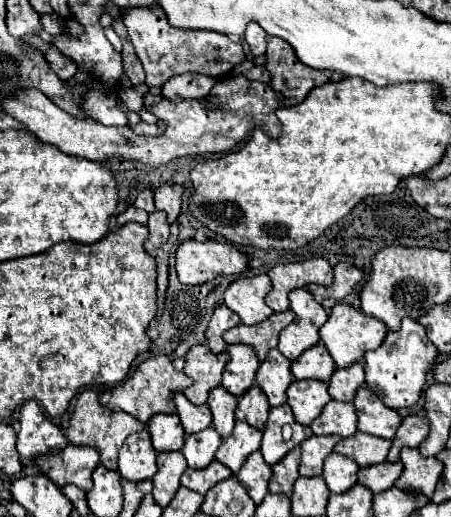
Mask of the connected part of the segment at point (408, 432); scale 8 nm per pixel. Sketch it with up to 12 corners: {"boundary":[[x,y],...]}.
{"boundary":[[422,416],[402,420],[388,462],[398,462],[404,446],[418,448],[430,432]]}

